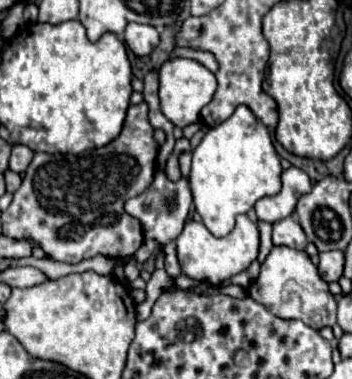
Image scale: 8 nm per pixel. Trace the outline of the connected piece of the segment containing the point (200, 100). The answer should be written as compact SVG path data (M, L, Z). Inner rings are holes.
M184 57L168 59L158 71L158 79L160 79L160 109L178 127L186 127L198 121L200 109L212 99L216 91L216 75L194 59Z

